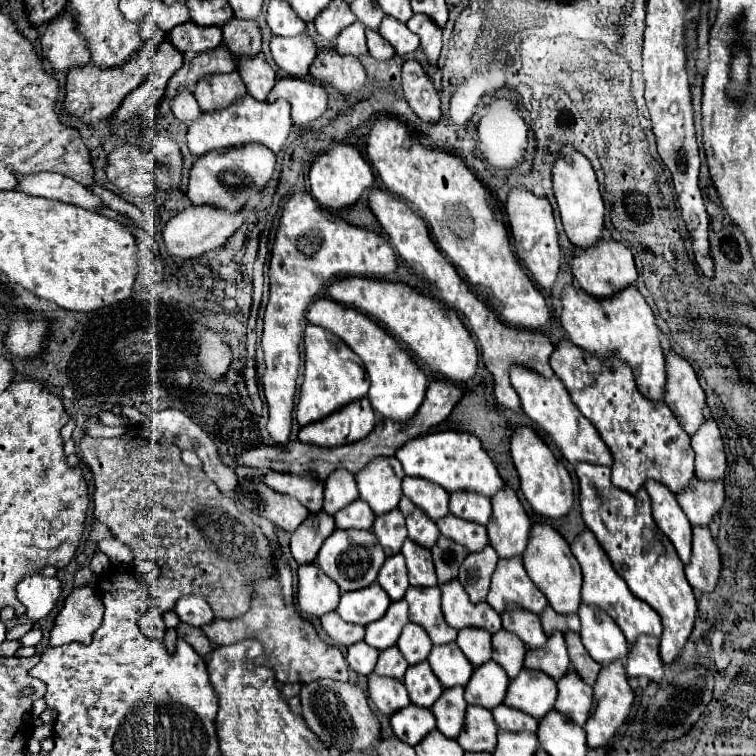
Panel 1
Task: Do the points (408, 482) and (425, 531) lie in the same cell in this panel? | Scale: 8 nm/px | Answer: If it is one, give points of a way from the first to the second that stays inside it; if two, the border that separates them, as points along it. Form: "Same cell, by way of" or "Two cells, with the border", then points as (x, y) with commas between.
Two cells, with the border (403, 496), (408, 497), (417, 507), (419, 507), (420, 510), (424, 511), (424, 514), (427, 514), (427, 517), (430, 517), (434, 522), (436, 522)

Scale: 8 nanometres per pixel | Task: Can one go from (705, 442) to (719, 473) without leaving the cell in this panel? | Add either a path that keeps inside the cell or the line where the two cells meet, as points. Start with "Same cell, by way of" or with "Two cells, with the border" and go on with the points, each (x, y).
Same cell, by way of (715, 457)

